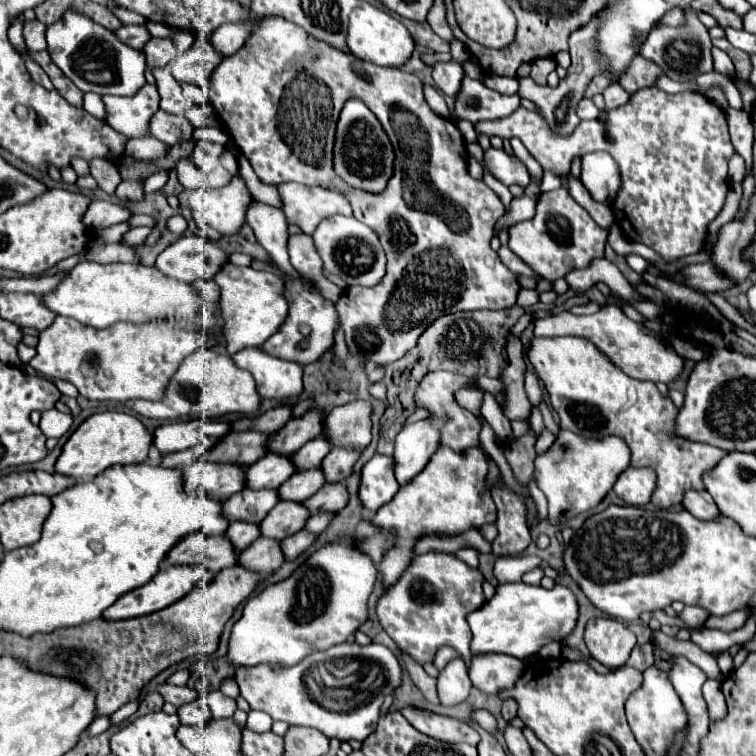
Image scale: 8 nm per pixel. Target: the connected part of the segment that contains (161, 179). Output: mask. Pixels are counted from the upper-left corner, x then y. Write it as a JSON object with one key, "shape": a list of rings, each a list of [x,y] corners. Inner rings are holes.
{"shape":[[[160,171],[156,175],[150,175],[146,181],[144,181],[144,193],[152,193],[152,191],[158,191],[166,185],[168,181],[168,171]]]}

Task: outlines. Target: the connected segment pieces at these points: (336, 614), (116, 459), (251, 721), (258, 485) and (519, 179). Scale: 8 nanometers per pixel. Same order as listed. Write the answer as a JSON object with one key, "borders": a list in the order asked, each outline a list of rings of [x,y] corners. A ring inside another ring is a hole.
{"borders":[[[[354,539],[324,545],[288,579],[268,585],[246,601],[242,617],[232,627],[226,663],[234,669],[250,665],[284,669],[298,665],[316,649],[344,643],[368,619],[366,603],[376,575],[370,557],[354,549]]],[[[102,411],[90,415],[66,441],[62,455],[56,461],[56,473],[74,477],[74,479],[88,479],[96,477],[110,465],[130,465],[130,463],[144,463],[148,457],[148,447],[152,445],[152,433],[144,427],[144,423],[128,413],[120,411]]],[[[250,711],[246,727],[250,727],[254,733],[266,733],[272,727],[272,717],[262,711]]],[[[270,451],[246,469],[246,487],[248,489],[278,489],[294,471],[296,467],[290,461],[290,455],[280,455]]],[[[490,149],[486,153],[486,167],[506,187],[520,185],[526,189],[526,185],[530,183],[530,175],[526,171],[526,165],[522,161],[518,161],[516,157],[504,153],[502,149]]]]}

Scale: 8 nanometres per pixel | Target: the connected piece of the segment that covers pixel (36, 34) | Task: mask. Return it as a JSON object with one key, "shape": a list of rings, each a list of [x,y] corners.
{"shape":[[[26,21],[24,23],[24,39],[26,39],[26,47],[30,53],[46,49],[44,31],[46,31],[46,25],[40,21]]]}

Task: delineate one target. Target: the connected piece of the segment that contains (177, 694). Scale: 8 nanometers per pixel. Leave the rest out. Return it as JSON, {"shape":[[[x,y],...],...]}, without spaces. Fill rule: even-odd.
{"shape":[[[162,683],[158,687],[158,693],[164,697],[166,703],[172,703],[174,707],[180,707],[180,705],[186,705],[190,701],[194,701],[198,697],[196,689],[190,689],[190,687],[176,687],[176,685],[168,685],[168,683]]]}

